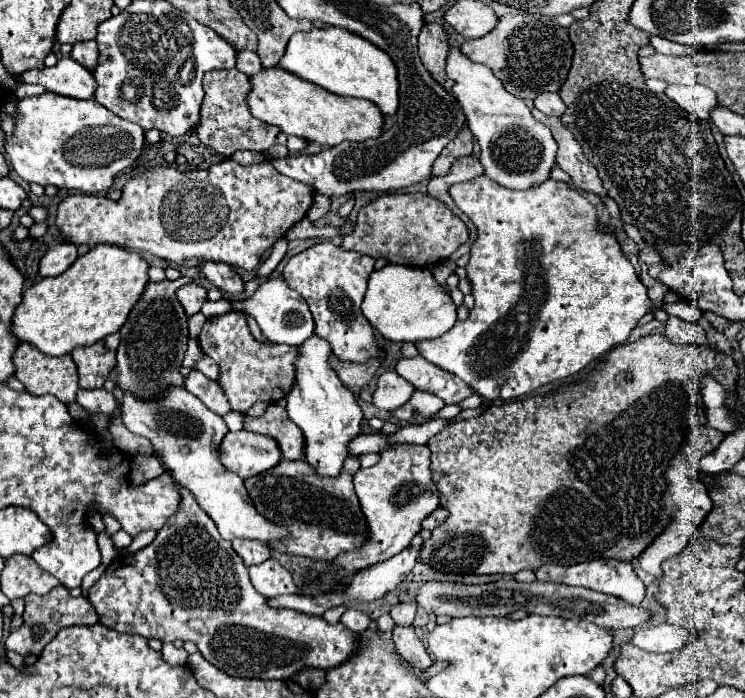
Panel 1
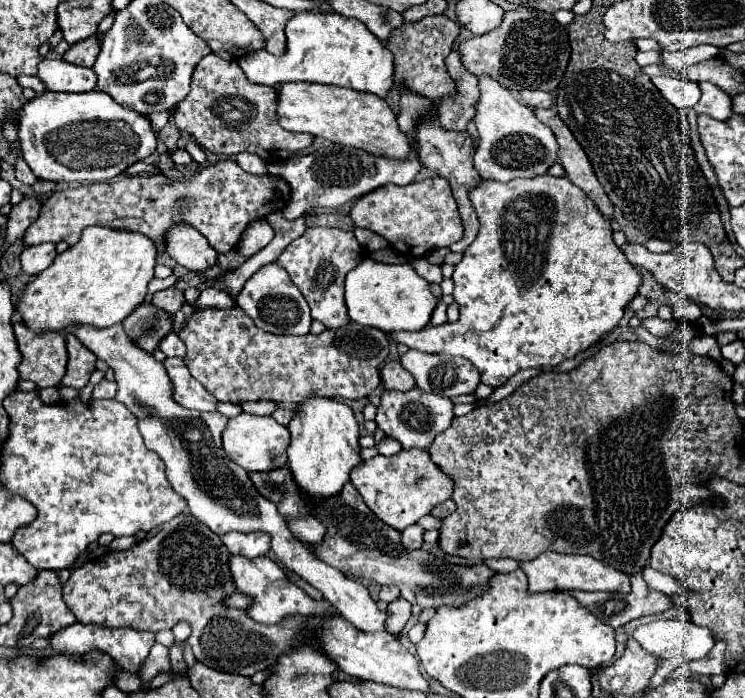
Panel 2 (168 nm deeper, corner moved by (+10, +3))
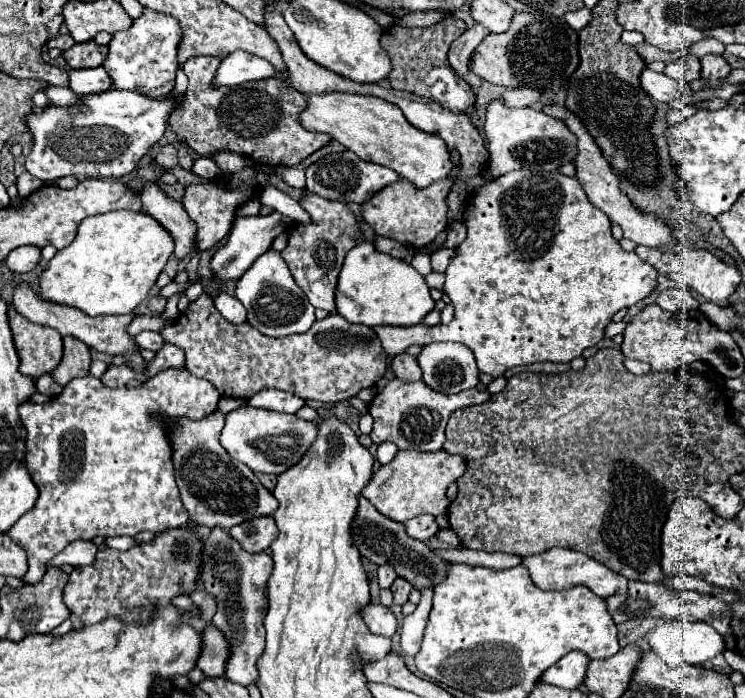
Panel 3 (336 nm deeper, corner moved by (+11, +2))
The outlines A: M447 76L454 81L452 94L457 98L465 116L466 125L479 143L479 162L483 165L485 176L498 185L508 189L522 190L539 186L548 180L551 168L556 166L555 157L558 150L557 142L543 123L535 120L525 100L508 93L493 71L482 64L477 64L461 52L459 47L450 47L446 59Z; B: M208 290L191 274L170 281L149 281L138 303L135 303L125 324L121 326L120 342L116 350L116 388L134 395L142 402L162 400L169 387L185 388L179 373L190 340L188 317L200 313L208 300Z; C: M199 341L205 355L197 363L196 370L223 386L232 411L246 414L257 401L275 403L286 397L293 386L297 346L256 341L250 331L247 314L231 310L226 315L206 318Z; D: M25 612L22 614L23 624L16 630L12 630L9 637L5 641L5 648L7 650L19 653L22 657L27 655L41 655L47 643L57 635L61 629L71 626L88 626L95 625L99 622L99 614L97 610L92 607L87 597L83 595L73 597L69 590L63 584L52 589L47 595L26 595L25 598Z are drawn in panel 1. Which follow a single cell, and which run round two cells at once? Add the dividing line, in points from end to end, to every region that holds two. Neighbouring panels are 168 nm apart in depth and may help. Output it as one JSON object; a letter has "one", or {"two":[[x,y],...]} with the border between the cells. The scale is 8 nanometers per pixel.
{"A":"one","B":{"two":[[194,278],[183,284],[175,292],[183,311],[188,316]]},"C":{"two":[[205,355],[219,368],[218,380]]},"D":"one"}

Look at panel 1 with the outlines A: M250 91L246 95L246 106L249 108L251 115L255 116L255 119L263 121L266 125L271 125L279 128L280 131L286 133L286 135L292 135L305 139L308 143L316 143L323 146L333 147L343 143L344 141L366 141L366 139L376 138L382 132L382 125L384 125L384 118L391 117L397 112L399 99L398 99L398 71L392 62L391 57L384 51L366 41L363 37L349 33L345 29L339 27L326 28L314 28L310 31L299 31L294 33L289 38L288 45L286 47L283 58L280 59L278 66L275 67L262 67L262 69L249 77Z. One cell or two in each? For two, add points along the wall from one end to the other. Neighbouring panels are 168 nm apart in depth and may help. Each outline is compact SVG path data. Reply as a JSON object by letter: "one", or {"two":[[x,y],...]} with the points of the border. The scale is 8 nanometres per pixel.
{"A":{"two":[[278,66],[334,94],[370,100],[383,118]]}}

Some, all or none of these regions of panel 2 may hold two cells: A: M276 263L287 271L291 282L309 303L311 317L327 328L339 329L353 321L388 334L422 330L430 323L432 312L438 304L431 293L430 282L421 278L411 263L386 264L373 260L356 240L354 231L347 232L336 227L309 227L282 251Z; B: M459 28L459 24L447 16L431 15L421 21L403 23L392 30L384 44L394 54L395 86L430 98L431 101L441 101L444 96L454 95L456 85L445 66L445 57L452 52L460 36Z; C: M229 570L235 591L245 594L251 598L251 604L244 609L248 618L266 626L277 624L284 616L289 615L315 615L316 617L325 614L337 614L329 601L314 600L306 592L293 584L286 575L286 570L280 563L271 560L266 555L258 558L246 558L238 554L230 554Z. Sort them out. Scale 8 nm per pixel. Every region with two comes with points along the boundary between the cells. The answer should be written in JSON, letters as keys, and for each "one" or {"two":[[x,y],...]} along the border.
{"A":{"two":[[367,254],[344,277],[343,299],[350,320]]},"B":"one","C":"one"}

